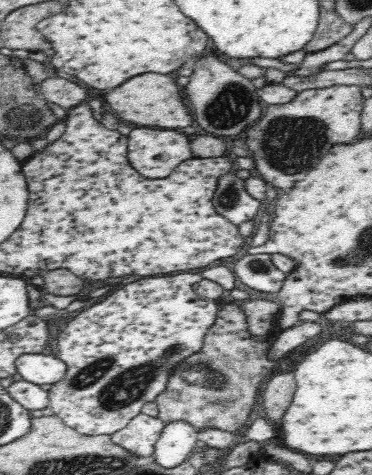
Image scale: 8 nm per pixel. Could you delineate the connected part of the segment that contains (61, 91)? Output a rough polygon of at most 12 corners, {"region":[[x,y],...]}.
{"region":[[51,78],[40,84],[47,102],[68,110],[86,100],[86,90],[66,80]]}

